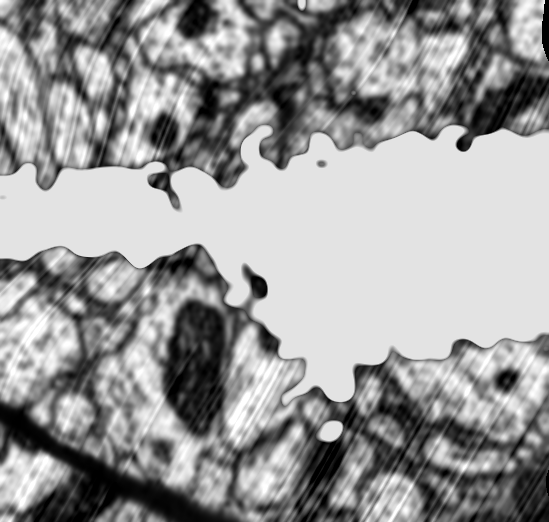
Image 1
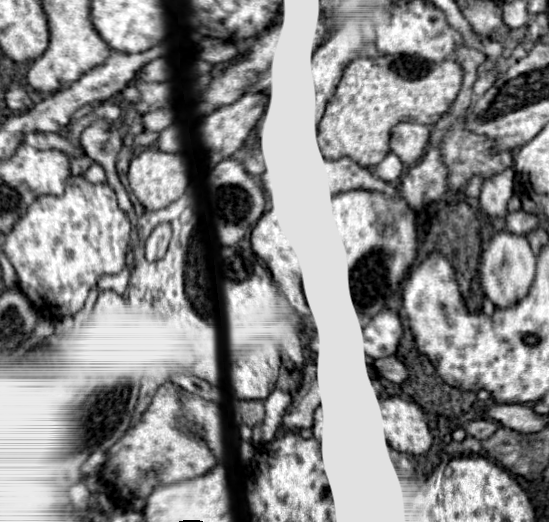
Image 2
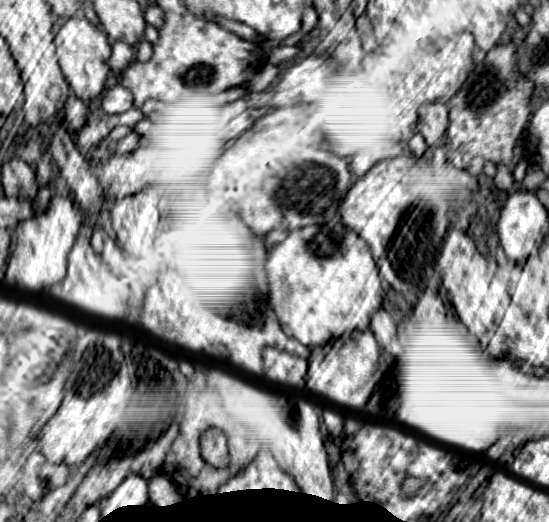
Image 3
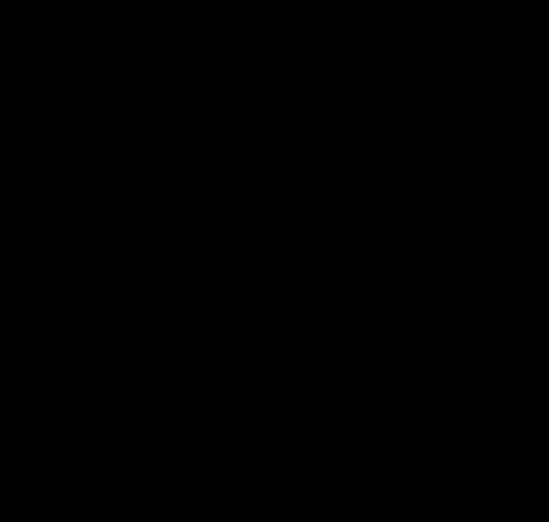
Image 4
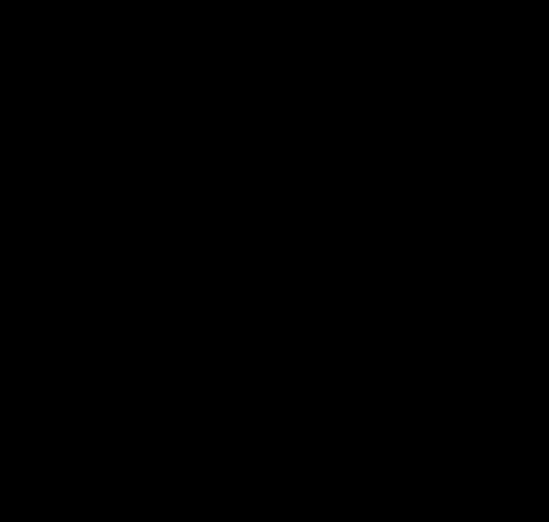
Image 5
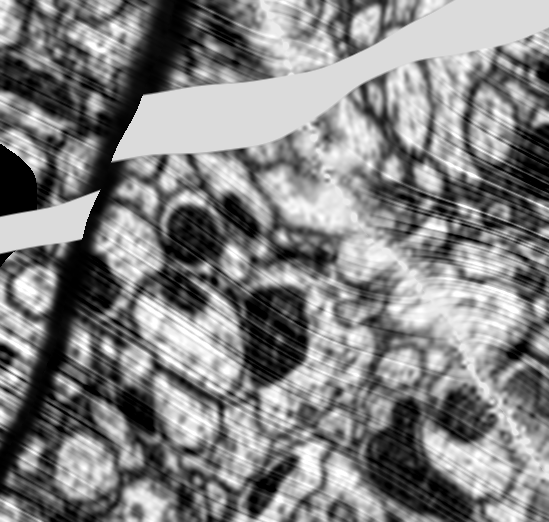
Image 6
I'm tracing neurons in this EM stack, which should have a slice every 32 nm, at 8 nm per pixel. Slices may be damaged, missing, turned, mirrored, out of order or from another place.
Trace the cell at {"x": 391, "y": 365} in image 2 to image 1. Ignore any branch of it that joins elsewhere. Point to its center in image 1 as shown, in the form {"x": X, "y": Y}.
{"x": 386, "y": 427}

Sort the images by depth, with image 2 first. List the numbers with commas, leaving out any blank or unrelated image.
2, 6, 1, 3

